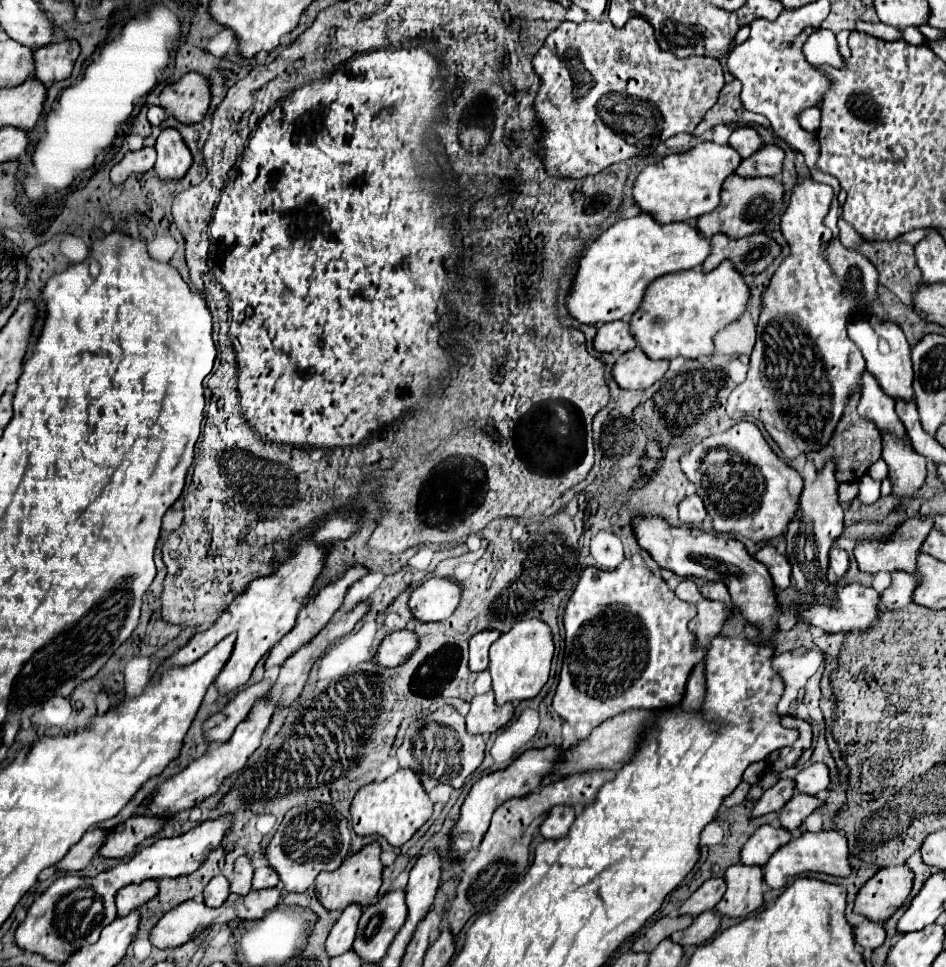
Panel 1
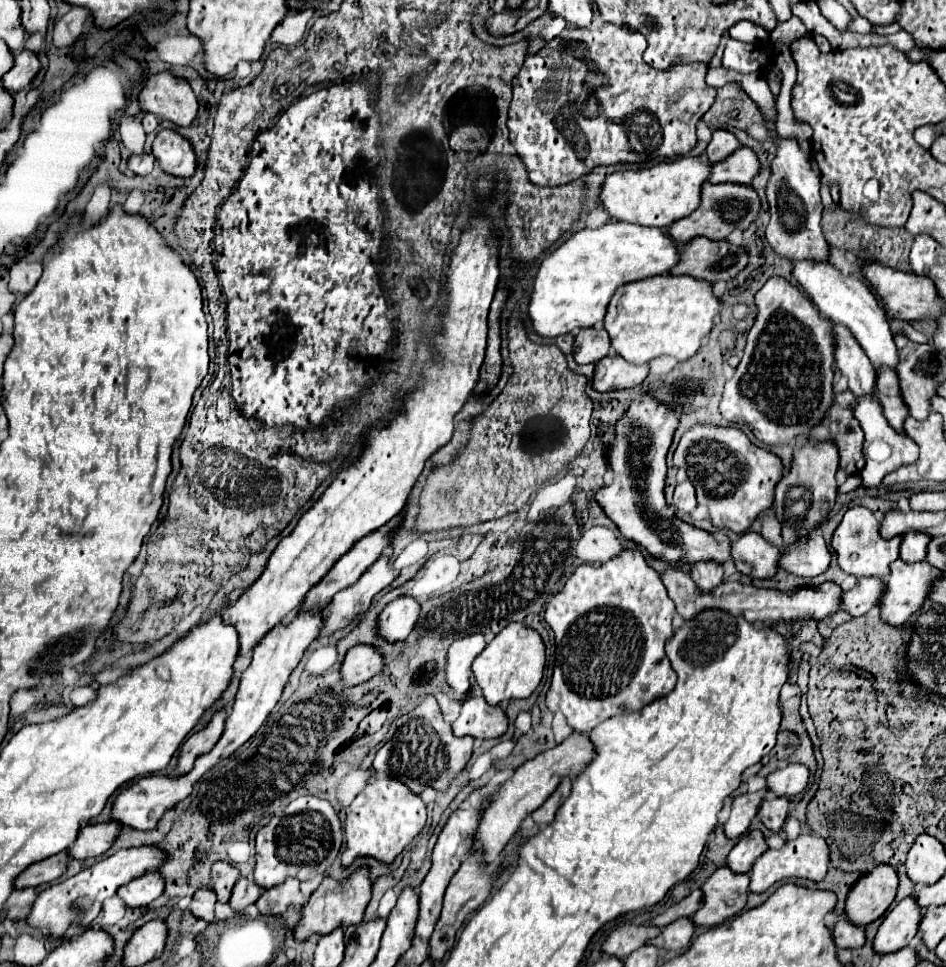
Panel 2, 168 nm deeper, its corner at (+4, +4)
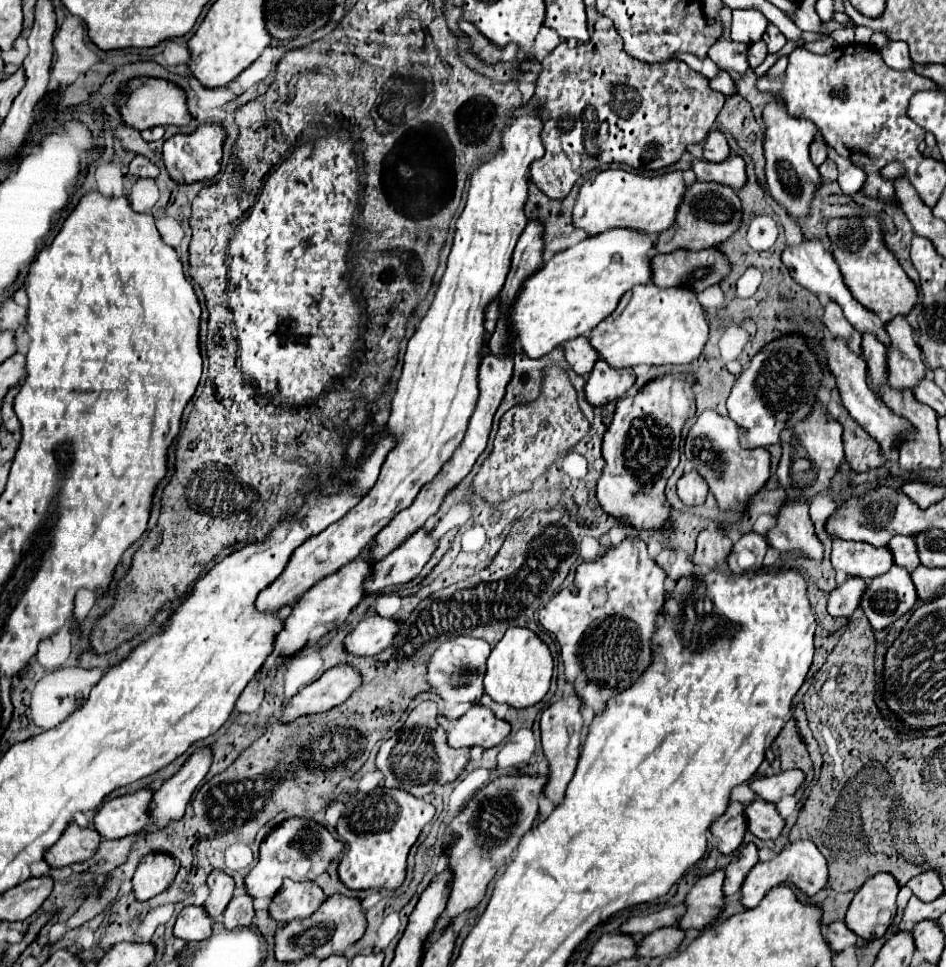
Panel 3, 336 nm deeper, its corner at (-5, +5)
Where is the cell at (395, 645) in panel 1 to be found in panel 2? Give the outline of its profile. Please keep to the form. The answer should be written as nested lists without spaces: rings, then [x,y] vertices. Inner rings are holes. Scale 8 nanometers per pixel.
[[[358,644],[346,652],[340,666],[340,678],[348,688],[358,686],[370,680],[378,672],[378,668],[382,668],[382,656],[378,656],[372,646]]]

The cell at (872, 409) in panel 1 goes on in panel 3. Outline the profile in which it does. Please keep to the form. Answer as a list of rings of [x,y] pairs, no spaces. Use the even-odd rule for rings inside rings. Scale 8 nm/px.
[[[829,301],[823,313],[823,323],[825,327],[831,331],[833,337],[839,337],[847,343],[847,347],[851,351],[855,351],[855,355],[861,355],[861,333],[855,331],[855,327],[843,317],[843,311],[837,303]]]

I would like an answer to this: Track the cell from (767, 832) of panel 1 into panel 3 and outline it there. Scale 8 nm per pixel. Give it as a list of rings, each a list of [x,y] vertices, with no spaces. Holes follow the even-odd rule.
[[[747,843],[739,849],[739,853],[733,857],[733,861],[727,865],[725,869],[725,885],[723,885],[723,891],[725,895],[731,895],[735,891],[741,889],[747,873],[751,871],[751,867],[759,861],[759,855],[757,855],[757,845],[755,843]]]

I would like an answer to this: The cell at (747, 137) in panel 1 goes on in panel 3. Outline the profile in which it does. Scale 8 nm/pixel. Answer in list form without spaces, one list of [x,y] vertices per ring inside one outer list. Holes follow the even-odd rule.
[[[713,129],[707,139],[705,139],[705,151],[703,151],[703,159],[705,161],[723,161],[731,155],[731,147],[725,139],[725,135],[719,131],[719,129]]]

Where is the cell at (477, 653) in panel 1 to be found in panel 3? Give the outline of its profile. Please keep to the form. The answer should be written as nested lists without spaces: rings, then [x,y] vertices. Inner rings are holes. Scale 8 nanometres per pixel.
[[[457,637],[439,647],[435,655],[429,659],[429,673],[427,681],[431,683],[433,691],[441,695],[445,701],[443,713],[447,717],[461,717],[467,713],[475,703],[479,703],[483,695],[483,673],[485,673],[485,659],[491,653],[491,645],[485,639],[475,637]]]

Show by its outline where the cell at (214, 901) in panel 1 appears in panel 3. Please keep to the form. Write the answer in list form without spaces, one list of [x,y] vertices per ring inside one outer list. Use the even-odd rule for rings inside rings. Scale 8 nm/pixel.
[[[187,905],[175,923],[175,937],[187,939],[187,941],[201,941],[211,937],[213,931],[213,919],[203,911],[203,905]]]

